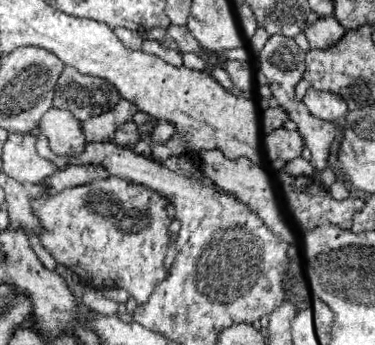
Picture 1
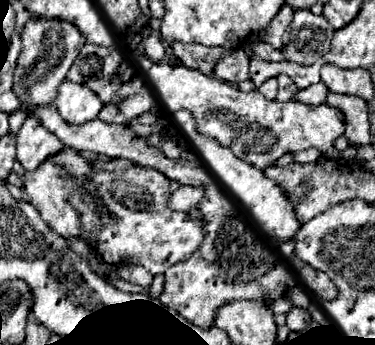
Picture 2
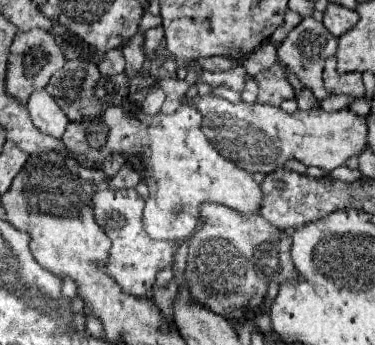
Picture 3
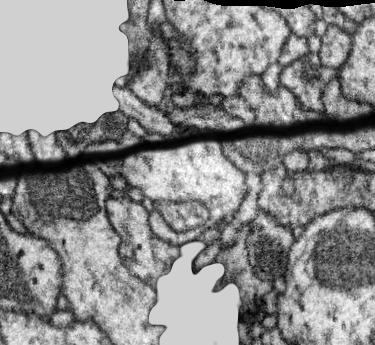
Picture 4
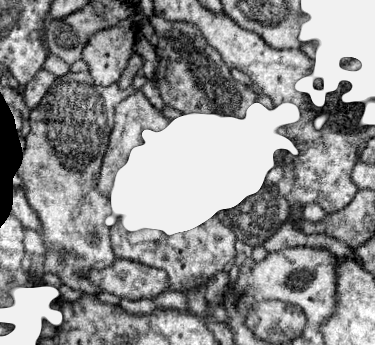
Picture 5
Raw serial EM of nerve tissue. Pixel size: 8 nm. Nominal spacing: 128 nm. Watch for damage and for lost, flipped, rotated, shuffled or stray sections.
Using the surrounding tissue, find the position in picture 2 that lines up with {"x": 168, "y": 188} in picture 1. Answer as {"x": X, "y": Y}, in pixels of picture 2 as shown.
{"x": 178, "y": 170}

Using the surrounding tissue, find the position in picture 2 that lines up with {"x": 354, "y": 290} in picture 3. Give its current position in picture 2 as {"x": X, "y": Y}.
{"x": 357, "y": 279}

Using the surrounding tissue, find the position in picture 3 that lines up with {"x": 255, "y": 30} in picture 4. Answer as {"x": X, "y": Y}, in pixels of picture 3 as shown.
{"x": 256, "y": 2}

